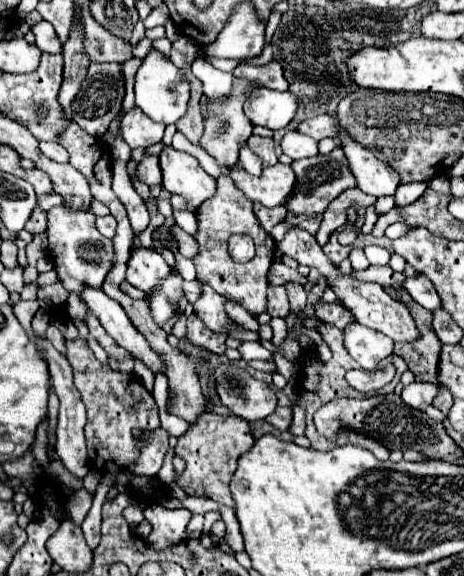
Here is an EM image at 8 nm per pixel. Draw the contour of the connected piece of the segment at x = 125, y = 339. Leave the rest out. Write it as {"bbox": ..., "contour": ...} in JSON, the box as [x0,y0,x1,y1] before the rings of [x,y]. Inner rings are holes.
{"bbox":[79,284,165,374],"contour":[[[89,284],[81,286],[79,296],[83,298],[85,306],[99,318],[101,326],[115,338],[115,342],[119,342],[119,346],[127,348],[133,358],[143,360],[153,370],[153,374],[165,372],[161,358],[149,348],[149,344],[135,330],[135,326],[131,326],[131,320],[127,318],[125,310],[119,306],[119,302],[109,298],[101,288],[95,288]]]}

